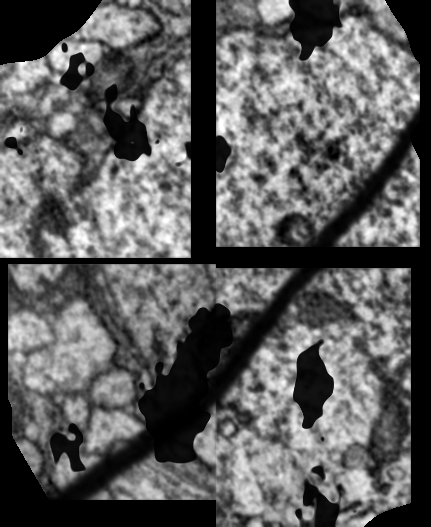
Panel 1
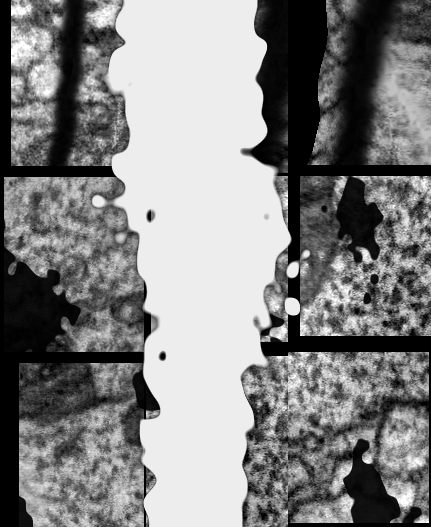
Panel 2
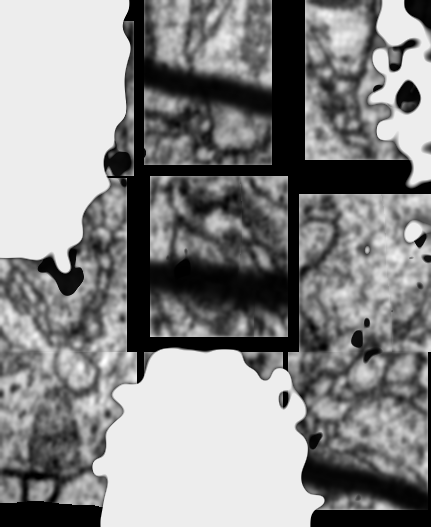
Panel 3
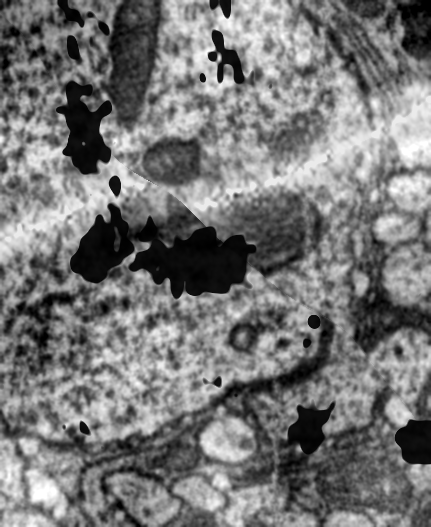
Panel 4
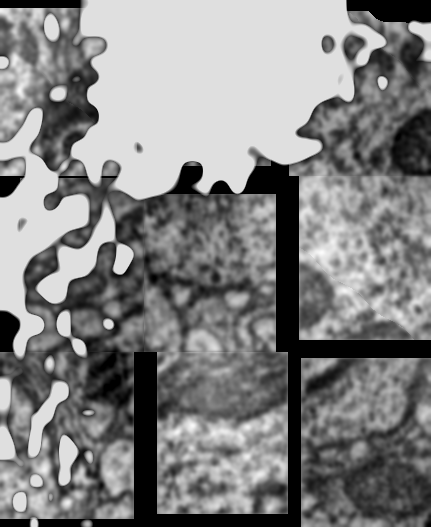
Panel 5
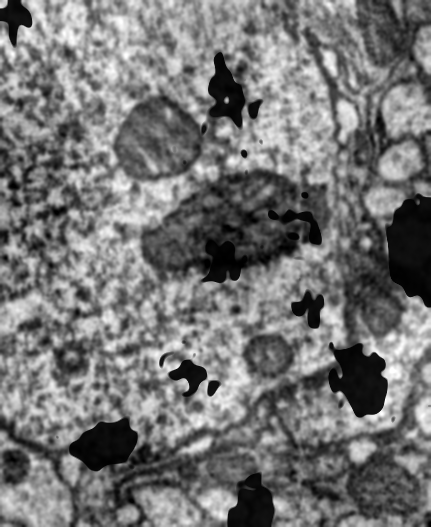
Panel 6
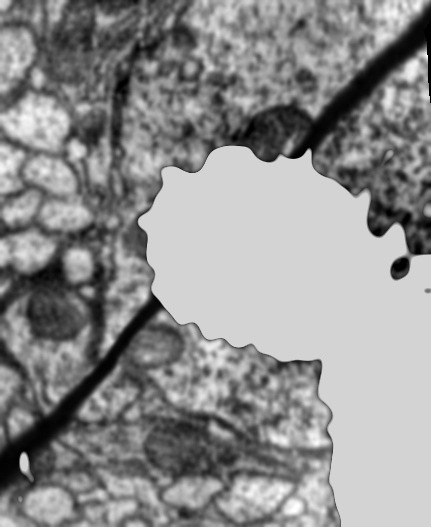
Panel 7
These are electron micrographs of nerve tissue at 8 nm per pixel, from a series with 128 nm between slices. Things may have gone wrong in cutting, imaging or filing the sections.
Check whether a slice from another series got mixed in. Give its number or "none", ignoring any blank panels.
3

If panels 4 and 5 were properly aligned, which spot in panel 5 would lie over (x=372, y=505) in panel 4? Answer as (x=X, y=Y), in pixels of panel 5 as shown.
(x=399, y=514)

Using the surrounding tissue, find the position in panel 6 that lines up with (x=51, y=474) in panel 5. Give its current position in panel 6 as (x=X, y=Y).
(x=337, y=122)

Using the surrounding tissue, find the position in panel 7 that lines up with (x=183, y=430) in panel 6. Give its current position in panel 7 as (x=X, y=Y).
(x=231, y=416)

